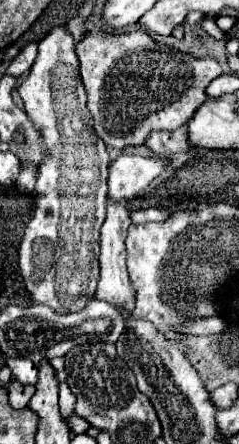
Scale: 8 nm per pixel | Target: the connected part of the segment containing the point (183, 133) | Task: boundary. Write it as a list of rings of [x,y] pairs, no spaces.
[[[185,125],[175,129],[175,131],[155,131],[151,133],[151,137],[147,137],[147,141],[143,143],[151,153],[157,155],[173,155],[173,153],[181,153],[189,149],[187,143],[187,129]]]

